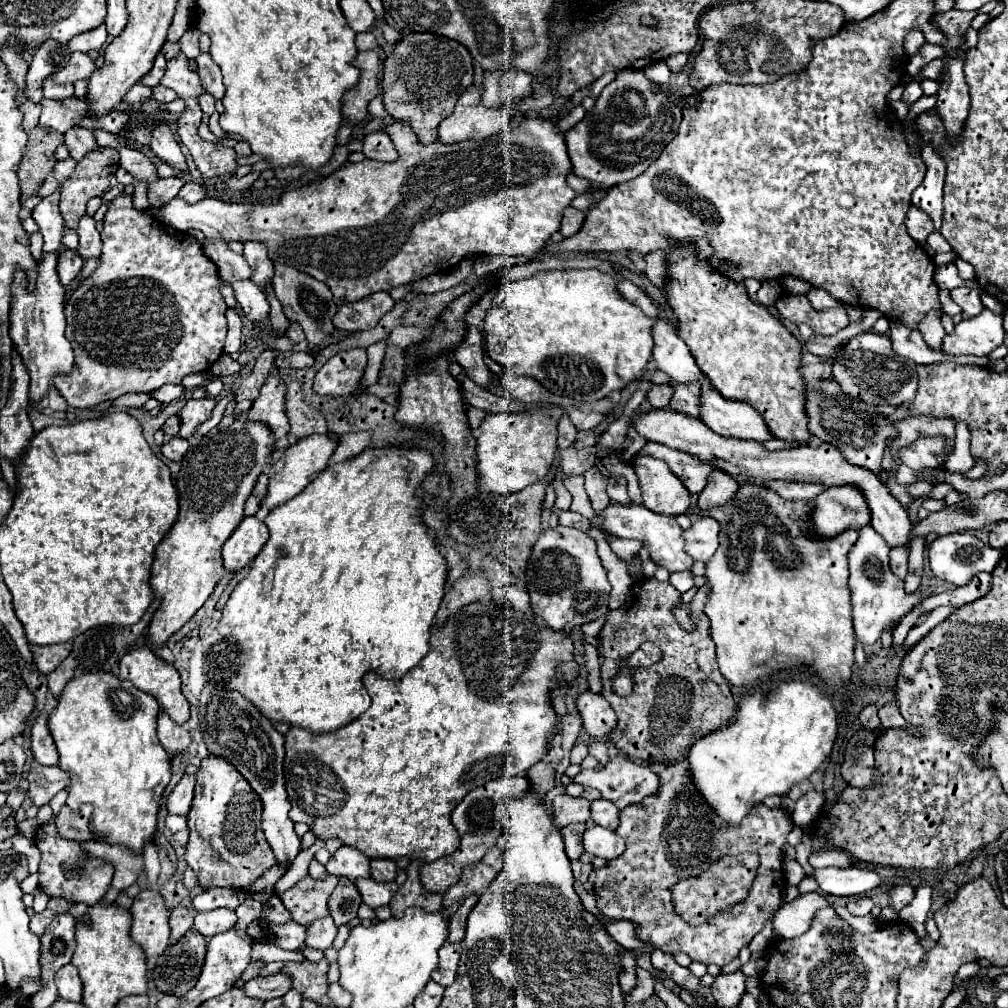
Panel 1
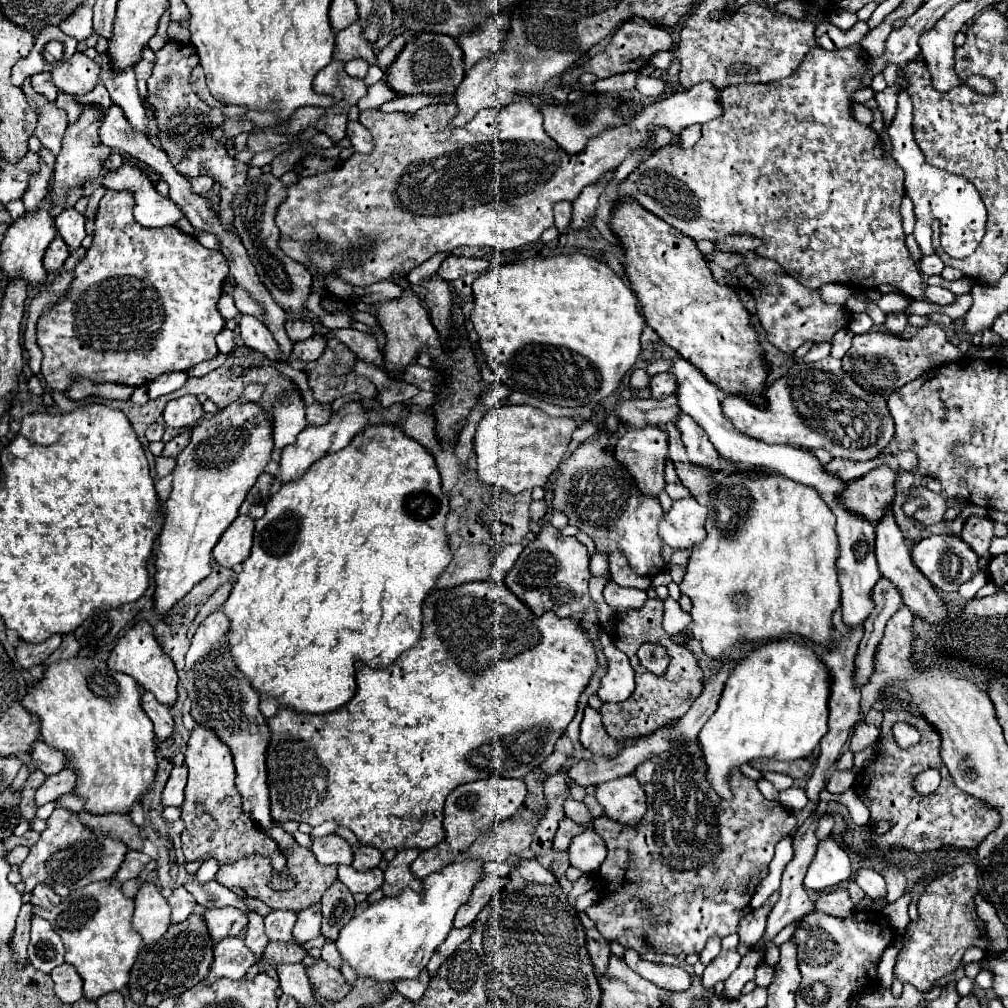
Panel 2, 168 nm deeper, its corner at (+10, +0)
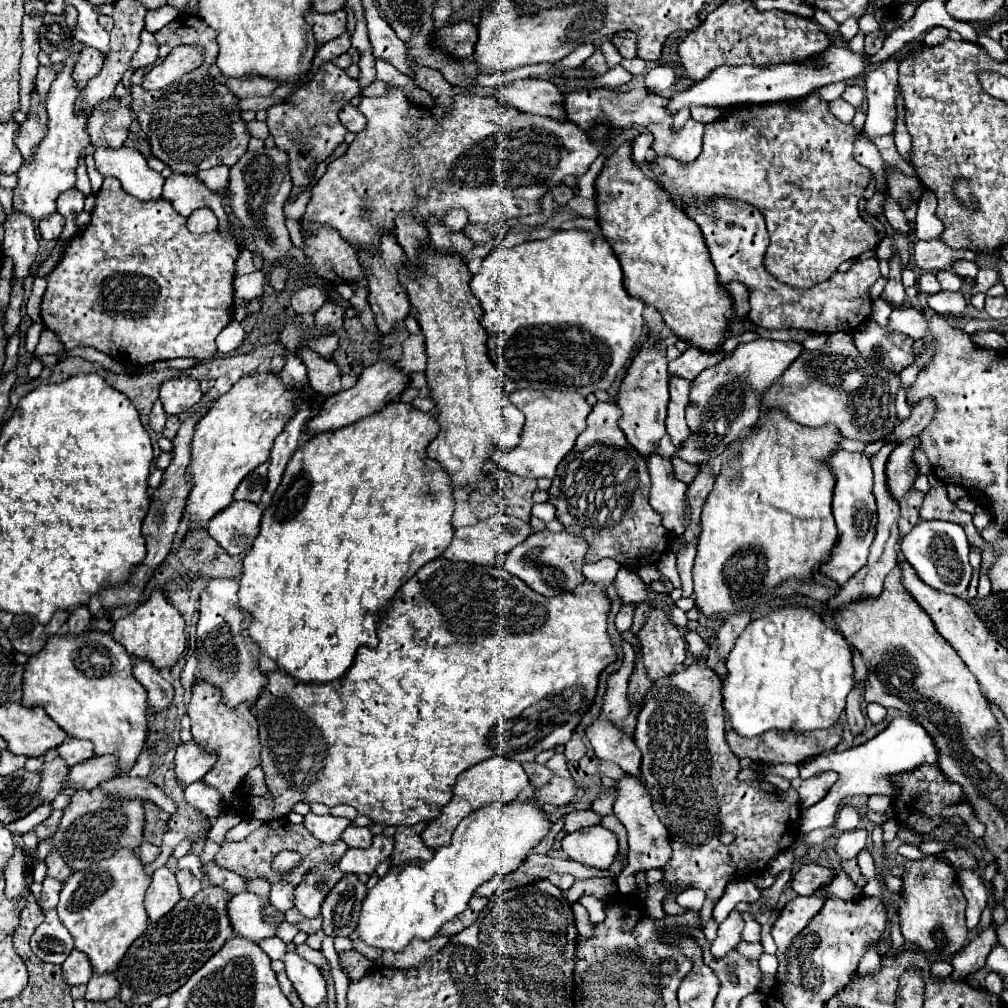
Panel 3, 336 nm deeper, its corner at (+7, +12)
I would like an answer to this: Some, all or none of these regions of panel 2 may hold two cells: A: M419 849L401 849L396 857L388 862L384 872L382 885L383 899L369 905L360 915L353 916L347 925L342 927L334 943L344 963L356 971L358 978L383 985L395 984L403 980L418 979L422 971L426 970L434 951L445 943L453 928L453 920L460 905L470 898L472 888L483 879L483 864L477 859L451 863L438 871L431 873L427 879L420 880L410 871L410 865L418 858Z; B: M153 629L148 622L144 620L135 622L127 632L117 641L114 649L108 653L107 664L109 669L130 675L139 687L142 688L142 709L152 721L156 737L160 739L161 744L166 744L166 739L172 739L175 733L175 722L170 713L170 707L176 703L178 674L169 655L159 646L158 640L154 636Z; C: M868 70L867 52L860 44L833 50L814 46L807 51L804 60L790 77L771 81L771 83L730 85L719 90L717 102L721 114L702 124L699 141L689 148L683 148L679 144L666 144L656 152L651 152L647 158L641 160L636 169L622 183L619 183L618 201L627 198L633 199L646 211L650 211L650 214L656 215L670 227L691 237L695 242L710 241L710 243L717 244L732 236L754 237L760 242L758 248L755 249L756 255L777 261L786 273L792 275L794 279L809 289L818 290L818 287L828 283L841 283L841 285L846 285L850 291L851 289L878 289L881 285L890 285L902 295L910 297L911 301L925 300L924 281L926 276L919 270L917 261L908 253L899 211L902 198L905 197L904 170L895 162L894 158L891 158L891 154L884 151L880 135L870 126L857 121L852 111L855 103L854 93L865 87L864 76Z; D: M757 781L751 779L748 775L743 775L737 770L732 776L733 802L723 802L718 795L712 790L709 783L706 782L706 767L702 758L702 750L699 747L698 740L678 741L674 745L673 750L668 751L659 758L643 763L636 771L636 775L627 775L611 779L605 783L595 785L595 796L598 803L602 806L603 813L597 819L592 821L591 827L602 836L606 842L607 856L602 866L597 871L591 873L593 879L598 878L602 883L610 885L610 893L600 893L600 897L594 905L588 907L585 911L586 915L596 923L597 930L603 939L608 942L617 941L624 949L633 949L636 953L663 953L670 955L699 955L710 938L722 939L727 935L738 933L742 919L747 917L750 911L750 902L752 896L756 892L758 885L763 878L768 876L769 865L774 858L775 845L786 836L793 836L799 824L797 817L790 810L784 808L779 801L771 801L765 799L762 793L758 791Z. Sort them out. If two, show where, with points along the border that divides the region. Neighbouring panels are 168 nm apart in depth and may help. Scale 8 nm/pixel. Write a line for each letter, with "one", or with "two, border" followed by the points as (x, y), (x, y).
A: two, border (423, 880), (423, 889), (420, 892), (406, 888), (397, 895), (384, 897)
B: two, border (143, 692), (149, 691), (159, 702), (168, 708)
C: one
D: two, border (635, 775), (645, 794), (645, 813), (639, 821), (631, 825), (604, 814)

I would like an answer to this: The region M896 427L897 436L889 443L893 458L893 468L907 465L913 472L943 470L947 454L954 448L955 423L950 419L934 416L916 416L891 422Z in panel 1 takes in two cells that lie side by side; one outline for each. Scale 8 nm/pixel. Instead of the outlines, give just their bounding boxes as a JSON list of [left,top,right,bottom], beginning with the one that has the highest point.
[[889,416,955,468],[899,436,947,472]]

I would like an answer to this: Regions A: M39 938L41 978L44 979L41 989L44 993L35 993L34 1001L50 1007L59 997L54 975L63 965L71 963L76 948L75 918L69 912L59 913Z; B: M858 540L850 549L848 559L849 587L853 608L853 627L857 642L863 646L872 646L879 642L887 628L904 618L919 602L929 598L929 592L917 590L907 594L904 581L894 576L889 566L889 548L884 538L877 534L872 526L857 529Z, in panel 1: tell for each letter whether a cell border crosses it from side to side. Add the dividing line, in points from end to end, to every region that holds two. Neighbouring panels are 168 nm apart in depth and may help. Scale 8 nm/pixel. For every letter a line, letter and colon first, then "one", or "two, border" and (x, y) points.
A: one
B: one

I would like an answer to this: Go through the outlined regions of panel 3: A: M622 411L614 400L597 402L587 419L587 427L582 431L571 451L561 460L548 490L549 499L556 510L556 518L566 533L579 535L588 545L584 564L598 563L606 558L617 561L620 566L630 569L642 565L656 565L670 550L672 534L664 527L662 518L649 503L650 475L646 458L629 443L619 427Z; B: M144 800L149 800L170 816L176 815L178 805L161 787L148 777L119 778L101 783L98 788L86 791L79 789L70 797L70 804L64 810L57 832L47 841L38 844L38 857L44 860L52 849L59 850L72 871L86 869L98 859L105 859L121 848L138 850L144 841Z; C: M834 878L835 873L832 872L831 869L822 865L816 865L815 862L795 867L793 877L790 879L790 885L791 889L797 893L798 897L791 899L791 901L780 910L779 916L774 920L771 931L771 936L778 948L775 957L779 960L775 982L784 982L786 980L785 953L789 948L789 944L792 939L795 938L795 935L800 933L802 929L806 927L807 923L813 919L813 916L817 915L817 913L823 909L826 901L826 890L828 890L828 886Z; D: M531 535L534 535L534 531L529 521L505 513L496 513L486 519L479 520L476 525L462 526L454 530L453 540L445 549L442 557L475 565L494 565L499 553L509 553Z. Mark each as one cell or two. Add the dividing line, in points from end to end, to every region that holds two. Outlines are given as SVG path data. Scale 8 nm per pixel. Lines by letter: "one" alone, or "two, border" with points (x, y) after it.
A: one
B: two, border (98, 788), (100, 787), (107, 792), (116, 793), (124, 797), (144, 799)
C: two, border (829, 882), (824, 882), (811, 894), (798, 896)
D: one

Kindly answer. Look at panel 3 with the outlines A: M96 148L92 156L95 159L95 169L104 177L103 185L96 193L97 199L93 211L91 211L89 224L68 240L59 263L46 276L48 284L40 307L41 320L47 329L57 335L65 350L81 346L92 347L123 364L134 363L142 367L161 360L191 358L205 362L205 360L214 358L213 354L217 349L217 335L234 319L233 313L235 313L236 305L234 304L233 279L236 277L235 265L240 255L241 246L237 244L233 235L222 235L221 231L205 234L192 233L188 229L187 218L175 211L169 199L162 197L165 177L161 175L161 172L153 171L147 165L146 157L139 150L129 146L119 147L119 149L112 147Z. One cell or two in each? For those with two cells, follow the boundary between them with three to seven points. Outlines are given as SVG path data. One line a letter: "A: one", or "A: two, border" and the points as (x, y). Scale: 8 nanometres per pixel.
A: two, border (104, 177), (114, 176), (125, 191), (138, 198), (147, 199), (161, 196)

